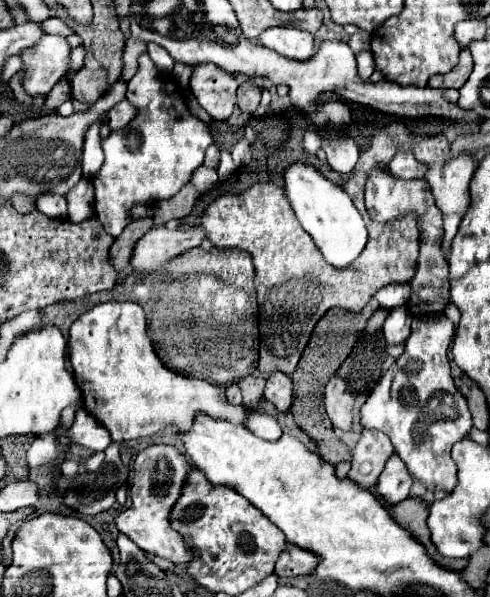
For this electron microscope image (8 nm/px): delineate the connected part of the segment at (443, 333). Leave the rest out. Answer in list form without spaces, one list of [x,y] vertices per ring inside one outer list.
[[[444,314],[414,318],[412,334],[420,336],[410,336],[406,344],[406,368],[396,362],[380,378],[360,410],[360,424],[368,430],[384,432],[394,444],[396,454],[408,466],[408,472],[426,488],[452,492],[458,478],[450,448],[454,442],[466,438],[472,428],[468,404],[452,382],[446,358],[446,350],[454,336],[454,324]]]

